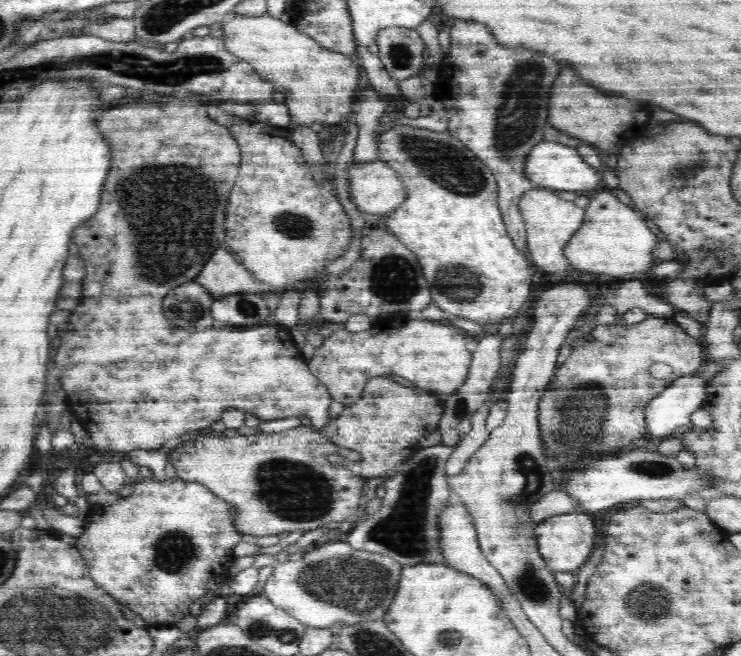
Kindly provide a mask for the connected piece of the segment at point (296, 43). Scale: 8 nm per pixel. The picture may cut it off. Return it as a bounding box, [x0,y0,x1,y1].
[224,12,360,126]

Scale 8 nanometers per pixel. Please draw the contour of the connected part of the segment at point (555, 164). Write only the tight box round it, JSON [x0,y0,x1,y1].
[523,140,602,194]

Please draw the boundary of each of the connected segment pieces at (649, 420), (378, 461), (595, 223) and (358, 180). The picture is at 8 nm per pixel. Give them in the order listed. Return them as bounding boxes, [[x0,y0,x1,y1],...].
[[646,375,706,436],[323,377,443,478],[562,192,660,277],[348,162,406,214]]

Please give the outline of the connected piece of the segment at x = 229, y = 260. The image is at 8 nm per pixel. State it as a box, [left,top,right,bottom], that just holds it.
[196,248,273,299]

